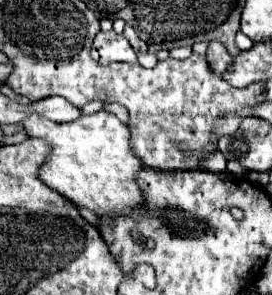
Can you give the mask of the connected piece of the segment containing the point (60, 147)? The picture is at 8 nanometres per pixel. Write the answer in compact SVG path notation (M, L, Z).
M102 109L70 123L54 123L40 115L30 115L22 125L28 137L46 139L52 145L50 159L42 165L40 179L74 205L86 207L98 217L132 215L144 207L144 195L136 183L144 163L132 151L128 125L116 115Z

